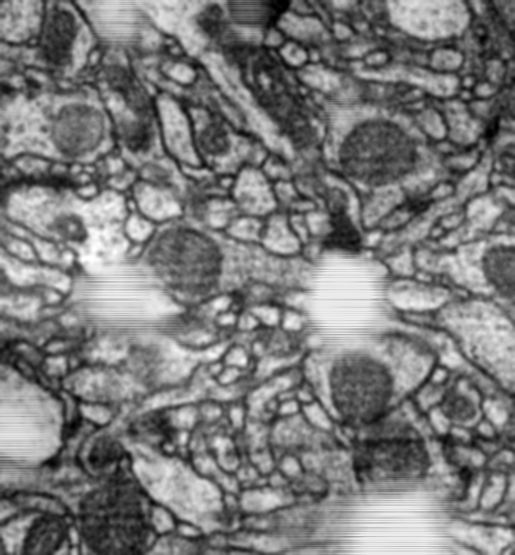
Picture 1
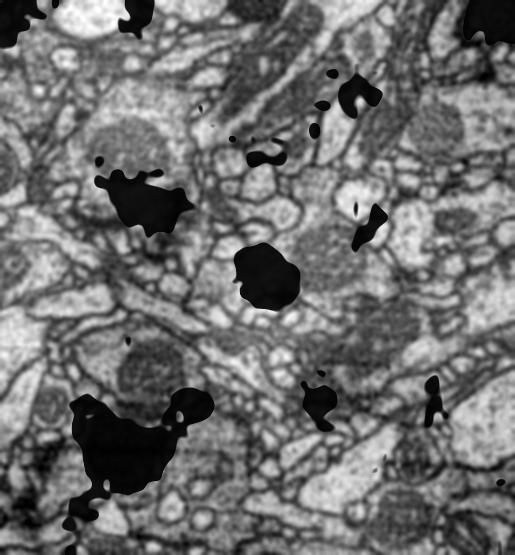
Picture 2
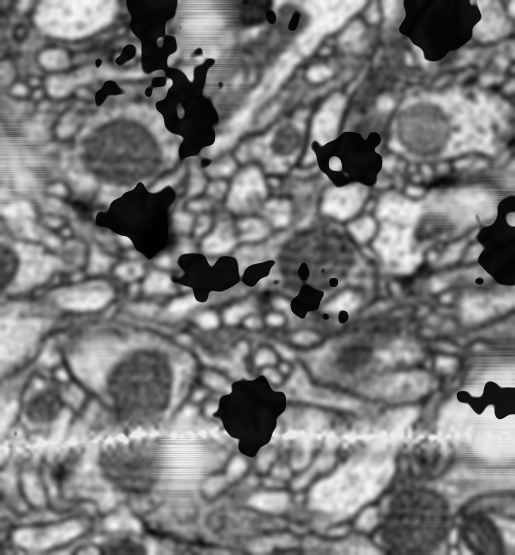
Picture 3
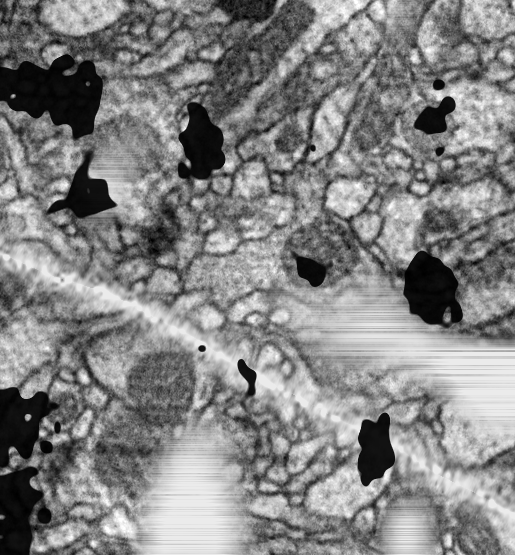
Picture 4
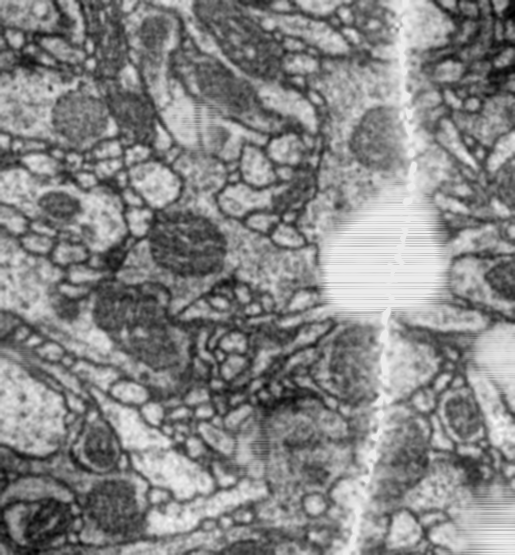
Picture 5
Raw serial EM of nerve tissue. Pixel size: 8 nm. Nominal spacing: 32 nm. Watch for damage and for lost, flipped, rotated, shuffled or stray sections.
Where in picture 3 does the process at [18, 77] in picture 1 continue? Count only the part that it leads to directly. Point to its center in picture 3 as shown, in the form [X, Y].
[488, 79]

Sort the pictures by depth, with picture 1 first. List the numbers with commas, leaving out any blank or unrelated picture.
1, 3, 4, 2, 5

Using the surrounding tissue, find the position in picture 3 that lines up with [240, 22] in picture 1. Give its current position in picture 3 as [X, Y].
[261, 22]

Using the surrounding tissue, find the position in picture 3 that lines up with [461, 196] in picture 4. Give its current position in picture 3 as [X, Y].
[457, 200]

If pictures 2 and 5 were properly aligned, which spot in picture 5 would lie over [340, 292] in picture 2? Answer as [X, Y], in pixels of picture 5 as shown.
[174, 279]

